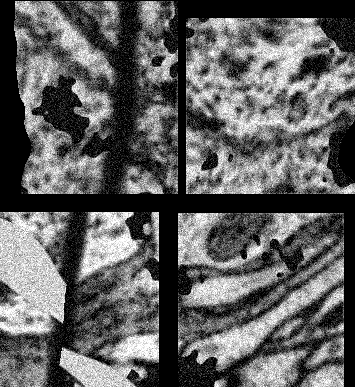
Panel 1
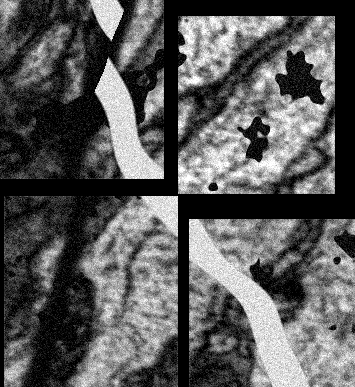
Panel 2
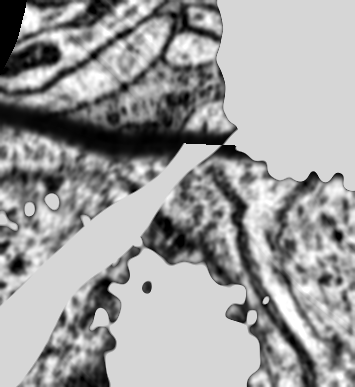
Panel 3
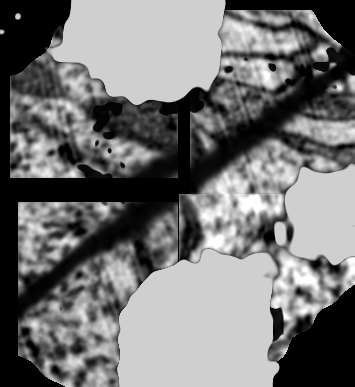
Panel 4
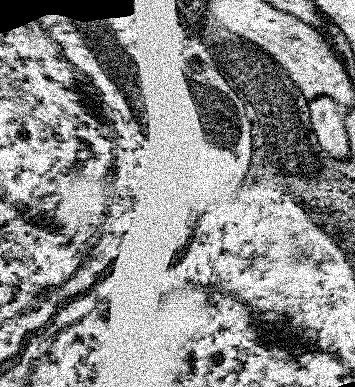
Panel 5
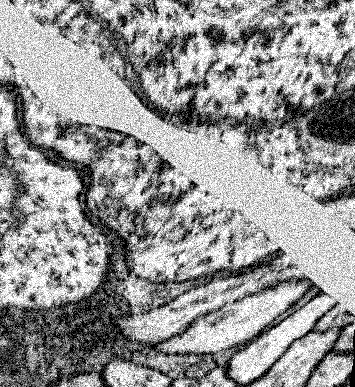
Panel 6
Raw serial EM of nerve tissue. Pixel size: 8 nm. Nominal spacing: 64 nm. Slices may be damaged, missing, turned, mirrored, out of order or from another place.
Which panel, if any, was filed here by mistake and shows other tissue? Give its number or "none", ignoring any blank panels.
2

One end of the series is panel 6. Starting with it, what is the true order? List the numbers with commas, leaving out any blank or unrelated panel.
6, 1, 3, 4, 5

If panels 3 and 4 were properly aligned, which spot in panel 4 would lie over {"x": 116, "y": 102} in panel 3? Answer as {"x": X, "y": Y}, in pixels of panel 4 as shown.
{"x": 222, "y": 82}

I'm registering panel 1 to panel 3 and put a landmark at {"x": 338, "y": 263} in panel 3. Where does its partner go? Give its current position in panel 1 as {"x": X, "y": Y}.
{"x": 53, "y": 172}

